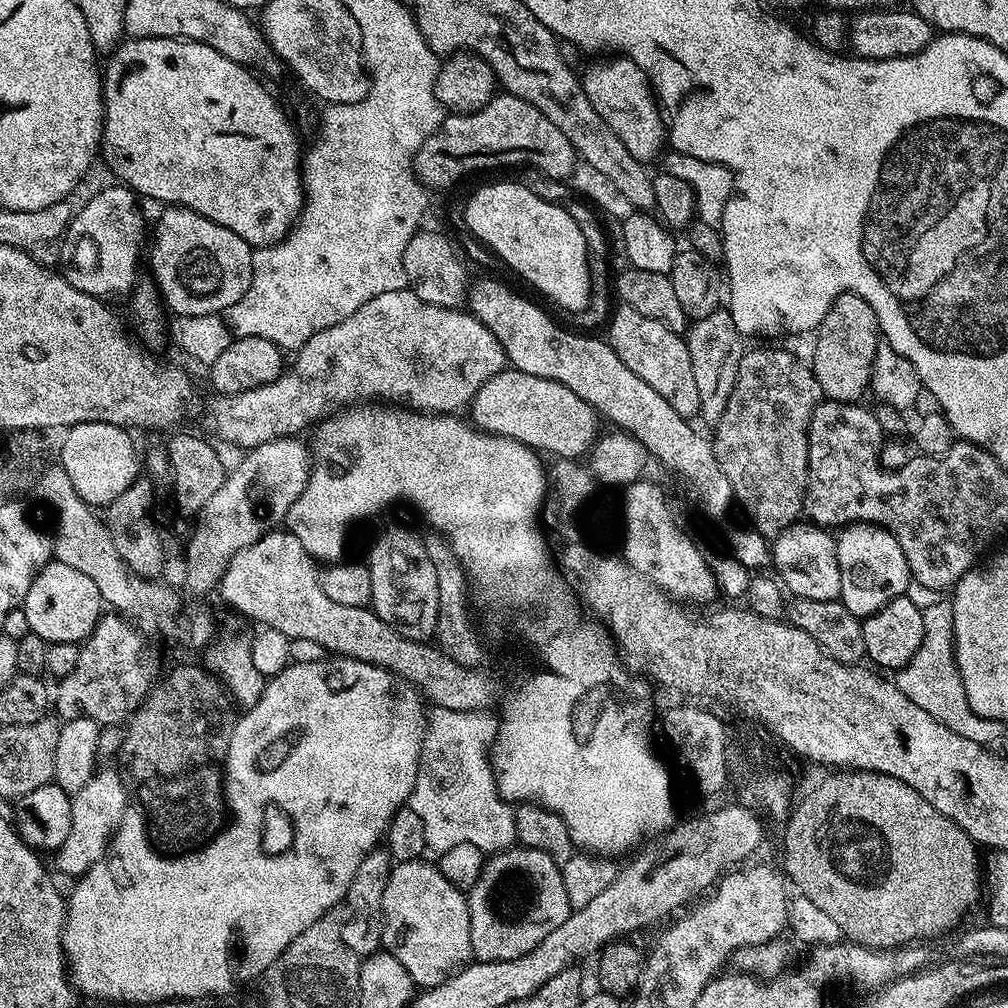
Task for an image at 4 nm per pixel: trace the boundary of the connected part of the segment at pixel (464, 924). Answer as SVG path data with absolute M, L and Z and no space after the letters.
M399 861L396 869L387 873L381 898L383 947L406 966L413 985L424 990L437 988L473 959L467 895L454 887L435 863L426 861Z

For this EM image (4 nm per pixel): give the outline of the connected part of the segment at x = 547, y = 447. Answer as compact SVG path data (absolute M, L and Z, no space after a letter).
M505 370L487 380L476 391L470 411L471 423L480 431L517 440L541 454L549 452L552 458L583 457L597 435L596 409L574 394L574 390L553 380L515 370Z

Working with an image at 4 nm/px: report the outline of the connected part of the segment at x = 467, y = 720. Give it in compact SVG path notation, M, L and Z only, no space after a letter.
M436 708L431 713L410 806L422 818L422 830L426 830L426 842L433 853L450 850L458 842L470 842L485 854L495 854L517 843L513 805L500 795L492 776L490 753L498 727L497 717L492 714L488 710L463 712L449 708Z

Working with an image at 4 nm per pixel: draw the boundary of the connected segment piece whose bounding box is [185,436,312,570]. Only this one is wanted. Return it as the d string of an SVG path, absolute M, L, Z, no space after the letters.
M284 437L259 444L244 456L236 468L225 475L217 493L203 504L203 510L198 514L201 523L185 541L185 545L190 547L188 560L194 560L188 564L188 568L200 570L202 560L202 568L208 570L210 556L200 558L196 554L214 554L212 568L227 565L238 550L260 541L267 532L279 525L276 523L283 523L308 485L312 454L309 445L307 448L299 437Z

